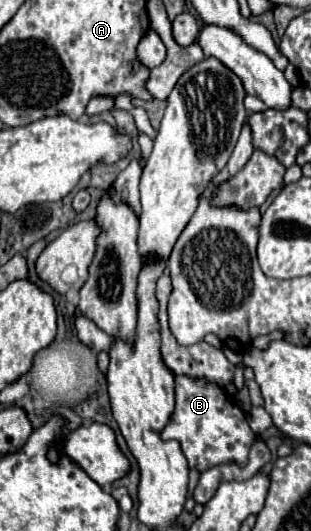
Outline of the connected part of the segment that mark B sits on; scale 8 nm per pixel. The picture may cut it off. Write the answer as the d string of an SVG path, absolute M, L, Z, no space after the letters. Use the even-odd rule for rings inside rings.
M175 377L175 411L173 411L173 421L165 427L165 433L161 437L167 439L177 439L181 441L181 449L189 461L191 469L211 469L213 465L219 463L229 463L237 461L239 465L245 465L249 447L255 441L255 433L251 431L247 423L247 415L223 393L213 383L207 381L197 381L191 377Z

